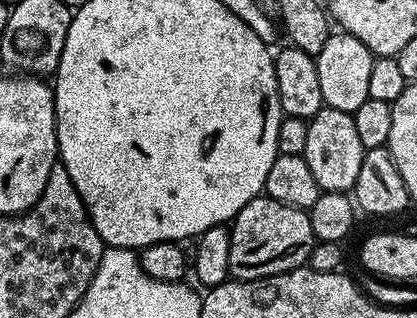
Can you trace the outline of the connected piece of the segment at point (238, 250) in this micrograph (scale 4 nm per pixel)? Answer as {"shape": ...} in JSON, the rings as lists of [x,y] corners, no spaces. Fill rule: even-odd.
{"shape":[[[268,195],[257,196],[232,221],[230,234],[230,276],[235,280],[259,280],[301,268],[310,259],[316,243],[309,211],[284,206]]]}

